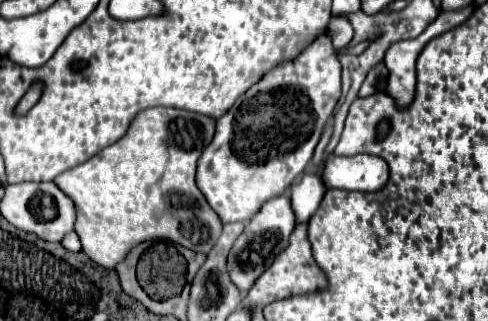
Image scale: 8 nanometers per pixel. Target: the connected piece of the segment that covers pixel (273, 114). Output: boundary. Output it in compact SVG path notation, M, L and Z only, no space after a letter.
M327 31L315 39L313 43L310 43L308 49L304 49L296 59L290 59L290 61L284 61L284 63L276 65L276 67L270 69L258 83L254 83L244 95L240 95L240 97L236 99L236 103L228 109L228 113L224 113L224 115L218 119L218 123L216 123L216 135L214 135L212 143L204 149L202 157L200 157L200 161L198 161L198 173L196 173L196 183L198 183L200 191L204 193L204 197L206 197L208 203L212 205L212 209L216 209L216 213L220 215L220 219L222 219L224 223L250 221L250 219L260 211L260 207L262 207L268 199L282 195L282 193L292 185L292 181L298 179L298 177L308 169L310 159L312 159L312 155L314 155L314 147L316 147L316 143L318 143L320 137L322 137L322 131L324 131L326 121L330 119L330 115L332 115L332 111L334 111L334 107L336 107L336 103L338 103L338 97L340 97L340 62L333 48L331 36Z

